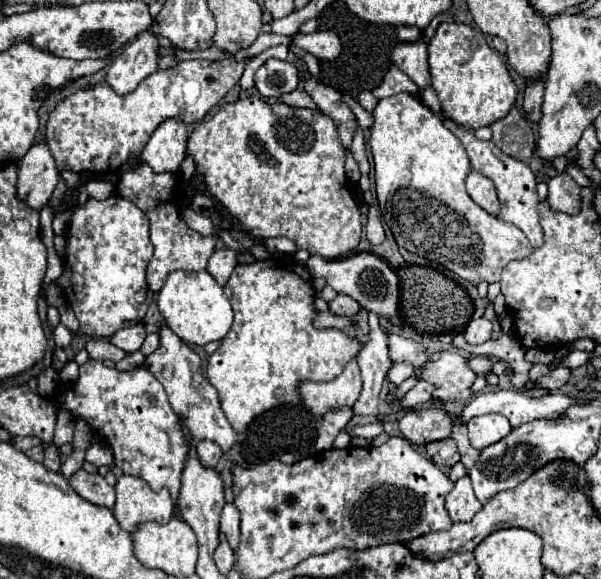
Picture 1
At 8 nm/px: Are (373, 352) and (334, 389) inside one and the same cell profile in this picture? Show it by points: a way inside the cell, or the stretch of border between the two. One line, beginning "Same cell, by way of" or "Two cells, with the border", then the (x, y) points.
Two cells, with the border (352, 407), (363, 391), (361, 371), (356, 358)

